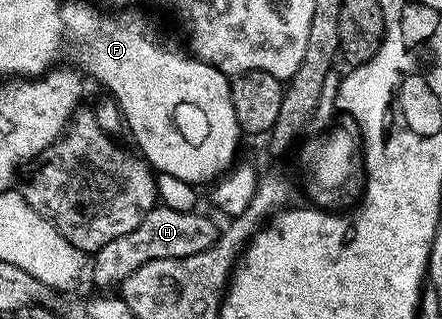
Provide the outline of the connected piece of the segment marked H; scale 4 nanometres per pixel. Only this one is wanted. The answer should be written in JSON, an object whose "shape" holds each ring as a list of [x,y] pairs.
{"shape":[[[164,206],[152,208],[147,218],[143,218],[143,222],[139,222],[139,226],[131,230],[131,234],[111,238],[111,242],[107,242],[107,246],[103,246],[92,257],[93,280],[101,287],[98,289],[109,290],[112,284],[113,287],[120,285],[122,280],[135,274],[135,270],[139,270],[139,266],[147,262],[194,256],[207,250],[217,241],[218,235],[219,228],[197,212],[184,212],[181,208],[164,208]]]}

